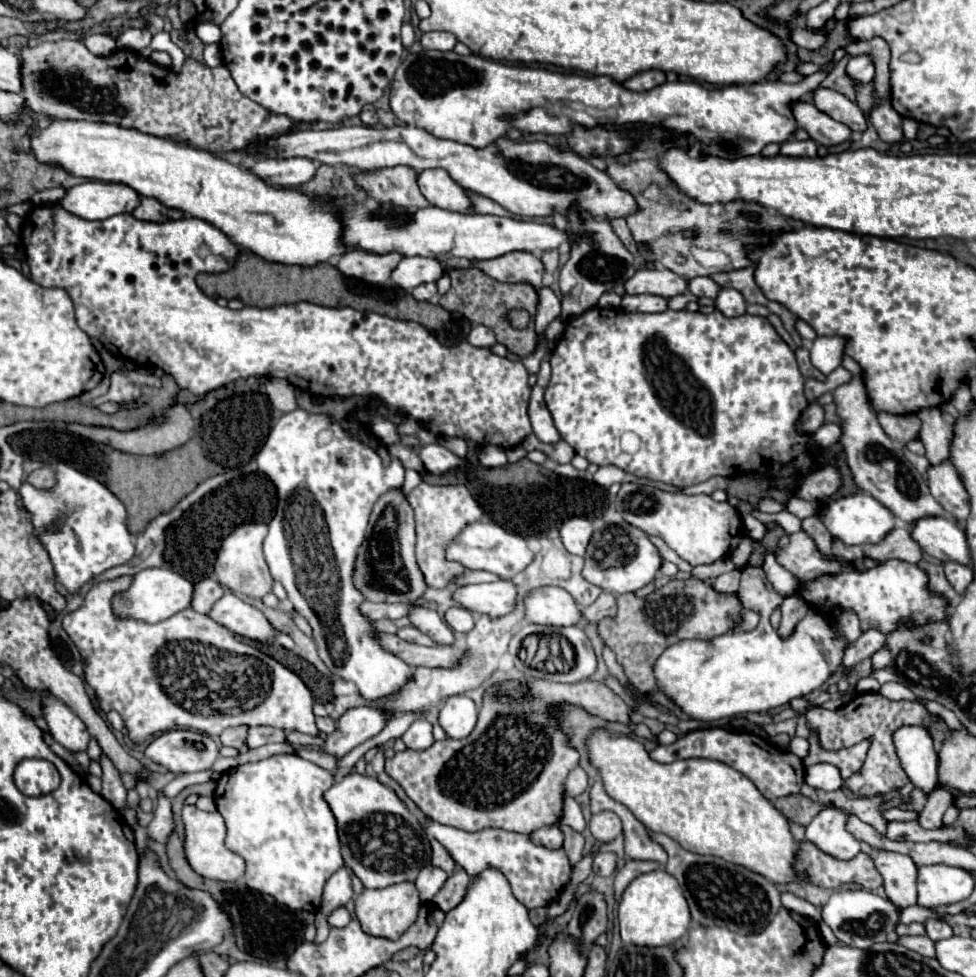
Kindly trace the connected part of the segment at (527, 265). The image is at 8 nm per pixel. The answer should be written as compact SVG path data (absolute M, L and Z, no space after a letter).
M526 252L504 254L502 258L492 258L486 262L472 262L474 268L482 270L486 276L500 282L530 282L536 290L542 288L544 264Z

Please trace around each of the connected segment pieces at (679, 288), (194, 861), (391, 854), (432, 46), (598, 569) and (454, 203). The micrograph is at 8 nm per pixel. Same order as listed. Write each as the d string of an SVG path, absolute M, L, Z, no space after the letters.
M644 268L638 270L628 282L626 282L628 294L656 294L662 298L672 298L678 294L688 292L688 280L670 272L668 268Z
M184 806L182 820L186 828L186 840L184 840L186 858L196 874L210 880L222 880L222 882L236 882L238 878L244 876L246 862L242 856L226 848L224 844L226 826L224 826L224 818L218 812L202 812L196 806Z
M348 774L338 780L324 798L338 822L344 864L362 880L364 888L386 888L398 882L414 882L418 870L430 864L430 842L424 828L396 792L376 778Z
M424 32L420 44L426 50L452 50L456 44L456 36L450 32Z
M622 518L610 522L604 530L596 530L592 534L584 560L586 560L582 570L584 578L590 584L600 586L604 592L614 594L628 594L644 588L646 584L656 580L656 574L660 572L662 566L662 556L658 548L650 542L648 534L638 530L636 526L630 526Z
M444 170L418 172L418 188L430 206L438 206L452 212L470 212L470 200L460 184L456 184Z

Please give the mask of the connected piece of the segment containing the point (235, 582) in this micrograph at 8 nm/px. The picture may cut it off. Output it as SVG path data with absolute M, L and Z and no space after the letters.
M242 524L230 536L224 538L224 542L218 550L214 572L218 576L218 582L226 590L236 590L250 598L264 598L272 590L274 580L272 580L272 574L262 556L262 542L264 542L266 534L268 534L266 524Z

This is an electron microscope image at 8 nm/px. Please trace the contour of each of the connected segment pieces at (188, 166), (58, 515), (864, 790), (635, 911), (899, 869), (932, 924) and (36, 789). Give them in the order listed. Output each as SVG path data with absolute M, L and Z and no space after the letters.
M56 120L52 126L44 130L36 128L30 146L34 148L36 158L40 162L54 162L58 166L64 166L68 172L88 180L122 182L134 188L140 196L156 198L164 206L178 208L194 218L206 220L218 230L222 230L232 242L252 250L268 262L314 266L320 262L328 262L328 258L332 256L342 256L350 250L342 242L344 226L338 206L332 204L334 196L308 196L298 188L272 186L248 168L240 168L238 164L232 164L228 158L210 154L208 150L198 150L188 144L142 134L138 130L128 130L114 124L94 124L82 120Z
M62 462L56 466L56 478L58 478L58 482L52 490L38 490L38 488L32 488L30 484L22 484L20 496L22 496L22 504L32 514L32 522L34 522L34 530L36 530L38 538L42 540L44 548L50 554L50 560L56 570L56 578L68 590L68 594L74 596L80 592L80 588L84 584L92 582L102 572L106 572L114 566L126 564L134 556L134 542L132 542L132 534L128 532L128 526L126 526L124 504L104 484L100 484L98 480L94 480Z
M856 694L848 704L844 704L838 710L814 708L806 712L806 724L810 730L818 734L818 742L824 750L852 746L862 740L870 742L864 766L856 774L852 774L848 780L844 780L844 786L860 796L880 796L892 790L900 790L908 782L908 778L894 750L894 730L898 730L898 726L926 726L926 730L930 730L930 724L938 720L940 718L932 714L918 700L892 702L882 698L880 694Z
M654 870L640 874L626 886L618 904L618 920L620 936L626 944L668 946L688 934L690 910L686 906L686 898L682 894L682 888L678 886L678 880L670 878L666 870Z
M878 852L874 862L884 878L884 890L890 902L894 902L898 908L914 906L918 892L918 868L912 858L896 852Z
M928 920L924 926L926 926L926 936L928 936L930 940L934 940L934 942L952 936L952 928L950 928L946 922L940 922L940 920Z
M22 760L14 770L14 784L22 794L42 796L60 784L58 770L46 760Z

